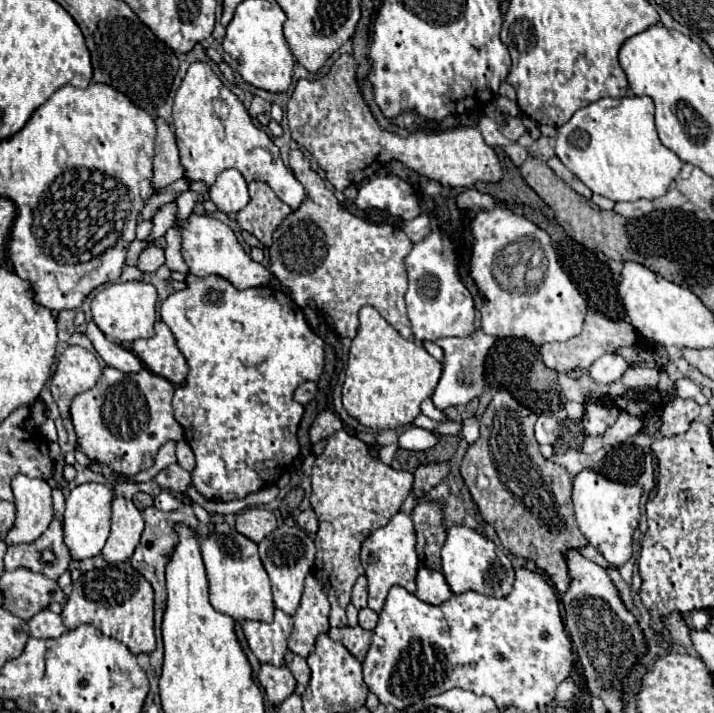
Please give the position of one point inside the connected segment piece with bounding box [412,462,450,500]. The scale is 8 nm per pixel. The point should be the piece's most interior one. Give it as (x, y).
(426, 477)

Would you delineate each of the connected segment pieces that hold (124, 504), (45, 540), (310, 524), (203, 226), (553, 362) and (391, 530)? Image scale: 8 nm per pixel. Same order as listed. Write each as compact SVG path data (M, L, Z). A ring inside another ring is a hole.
M128 498L112 500L112 532L102 548L102 558L108 562L124 562L140 544L144 532L144 518Z
M54 516L50 528L30 544L10 544L4 556L6 570L24 566L32 572L46 574L52 580L58 580L70 564L68 548L62 540L62 524Z
M312 508L300 512L298 518L296 518L296 522L298 522L298 526L300 526L302 530L306 530L306 532L310 532L310 534L316 534L316 530L318 530L318 520L316 520L316 514L314 514Z
M190 214L188 220L180 226L178 218L174 222L176 228L180 228L182 236L182 258L190 270L190 274L198 278L206 278L210 274L226 278L236 290L252 288L252 286L264 286L272 278L272 272L266 270L262 264L250 260L250 256L244 252L240 242L236 240L236 234L220 220L208 216L208 214Z
M588 308L582 332L578 336L566 340L566 342L544 344L540 348L540 354L542 354L542 360L544 360L544 364L548 368L556 370L558 374L568 374L568 372L578 370L578 366L590 366L602 354L616 354L618 348L636 346L636 344L638 344L638 336L636 336L636 330L634 330L634 326L630 322L626 322L626 320L612 320L612 318L604 316L604 314Z
M398 512L386 526L374 530L364 542L362 542L362 566L366 570L366 578L368 578L368 606L374 612L380 612L386 600L386 594L390 590L390 586L400 584L404 586L408 592L416 590L414 578L416 578L416 570L418 570L418 554L416 554L416 536L414 536L414 524L412 518L404 512Z

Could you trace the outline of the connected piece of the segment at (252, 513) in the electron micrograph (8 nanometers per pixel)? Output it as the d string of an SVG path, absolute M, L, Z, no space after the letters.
M246 508L236 516L236 530L254 542L262 542L274 528L276 516L266 508Z

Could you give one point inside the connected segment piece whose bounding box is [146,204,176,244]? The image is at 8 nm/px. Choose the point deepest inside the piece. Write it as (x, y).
(162, 221)

